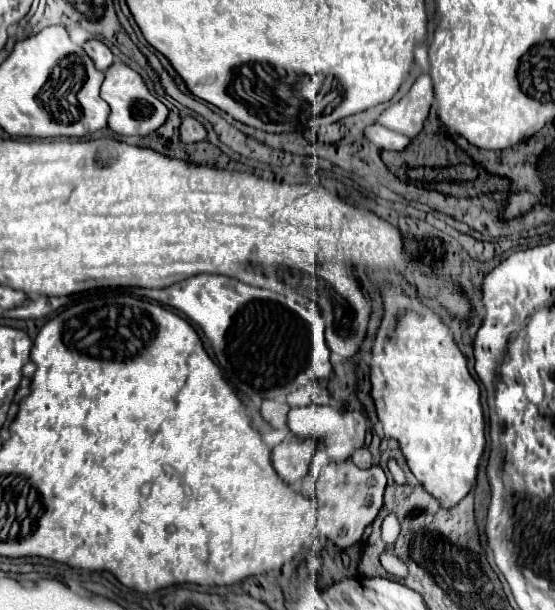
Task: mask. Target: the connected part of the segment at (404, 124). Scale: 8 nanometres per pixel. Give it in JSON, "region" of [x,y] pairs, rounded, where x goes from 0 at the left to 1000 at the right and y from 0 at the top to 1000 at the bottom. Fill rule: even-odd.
{"region":[[[757,121],[753,131],[735,148],[735,154],[721,161],[714,170],[699,174],[681,190],[677,200],[710,216],[746,226],[760,213],[775,174],[778,174],[778,131],[771,121]]]}

